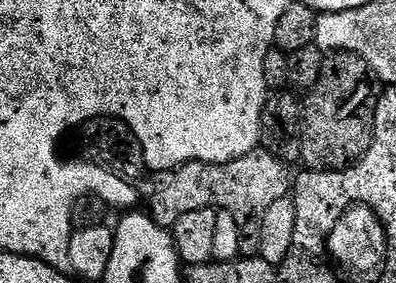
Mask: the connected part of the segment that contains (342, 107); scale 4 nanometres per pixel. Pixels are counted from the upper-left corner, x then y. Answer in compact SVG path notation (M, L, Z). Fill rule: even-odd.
M339 50L326 57L319 84L303 98L301 162L308 169L344 170L364 157L372 146L379 97L376 85L375 75L363 56Z

